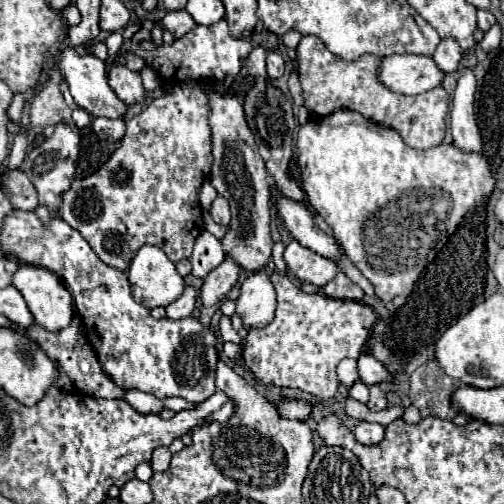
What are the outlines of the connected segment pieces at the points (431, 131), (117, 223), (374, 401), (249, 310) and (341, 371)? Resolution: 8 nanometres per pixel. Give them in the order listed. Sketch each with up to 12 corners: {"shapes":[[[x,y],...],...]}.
{"shapes":[[[317,36],[297,48],[305,108],[389,126],[413,148],[443,144],[449,94],[405,96],[379,56],[343,60]],[[181,82],[127,120],[57,214],[111,268],[203,232],[209,98]],[[371,386],[367,408],[387,408],[387,394],[381,386]],[[253,272],[241,286],[235,314],[247,330],[275,316],[269,276]],[[345,358],[337,366],[341,384],[355,384],[357,360]]]}

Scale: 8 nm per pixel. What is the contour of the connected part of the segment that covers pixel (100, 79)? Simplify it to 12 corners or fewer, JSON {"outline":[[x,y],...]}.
{"outline":[[75,48],[57,54],[75,102],[91,116],[123,118],[105,64]]}

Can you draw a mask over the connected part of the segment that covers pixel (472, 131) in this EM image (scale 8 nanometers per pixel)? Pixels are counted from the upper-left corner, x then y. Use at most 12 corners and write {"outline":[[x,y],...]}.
{"outline":[[463,70],[453,94],[451,144],[481,152],[473,112],[475,76]]}

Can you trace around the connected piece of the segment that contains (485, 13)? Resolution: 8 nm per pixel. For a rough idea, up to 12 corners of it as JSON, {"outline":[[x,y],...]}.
{"outline":[[489,10],[477,12],[477,28],[487,32],[497,20]]}

